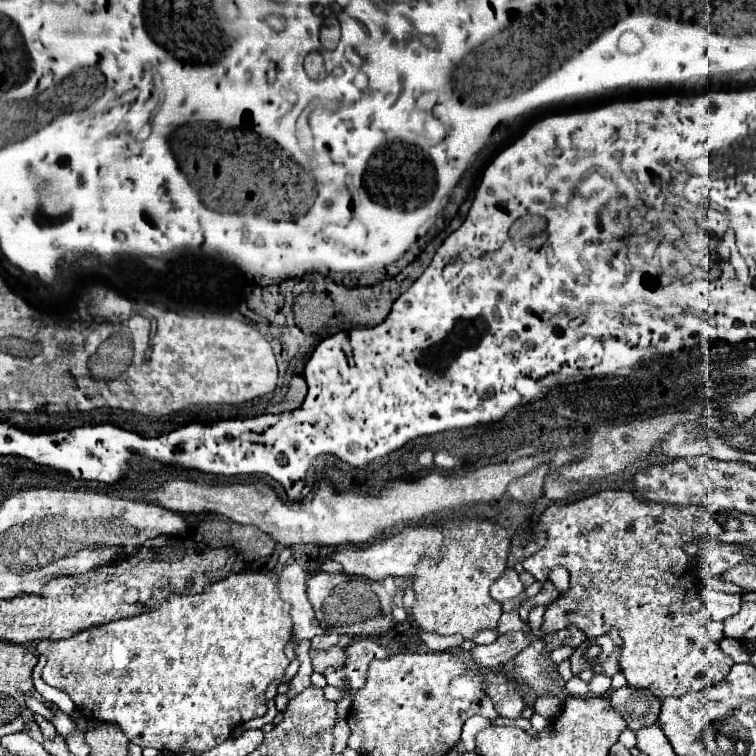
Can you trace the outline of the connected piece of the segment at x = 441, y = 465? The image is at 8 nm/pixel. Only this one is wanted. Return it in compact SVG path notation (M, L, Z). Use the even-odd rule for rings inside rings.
M437 451L435 453L435 467L437 469L453 469L453 465L455 465L455 461L447 451Z

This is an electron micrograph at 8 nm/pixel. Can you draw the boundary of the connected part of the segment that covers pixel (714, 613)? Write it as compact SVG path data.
M711 587L701 588L701 600L705 603L705 608L709 609L711 619L715 621L723 621L725 617L737 613L737 609L741 607L741 595L735 593L721 593L721 591L713 591Z

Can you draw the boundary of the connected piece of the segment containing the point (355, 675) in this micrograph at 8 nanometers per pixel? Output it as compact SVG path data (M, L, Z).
M361 639L361 641L355 641L353 645L349 645L345 649L345 665L343 669L325 669L325 679L329 685L337 687L337 689L361 689L365 685L365 675L367 675L367 665L373 661L373 659L385 659L389 657L389 653L369 641L369 639Z

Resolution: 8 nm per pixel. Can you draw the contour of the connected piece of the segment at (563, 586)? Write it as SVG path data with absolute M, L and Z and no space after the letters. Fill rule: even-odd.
M555 567L555 569L551 569L549 579L551 579L555 585L559 585L561 593L565 593L565 591L569 589L569 573L567 573L565 567Z

